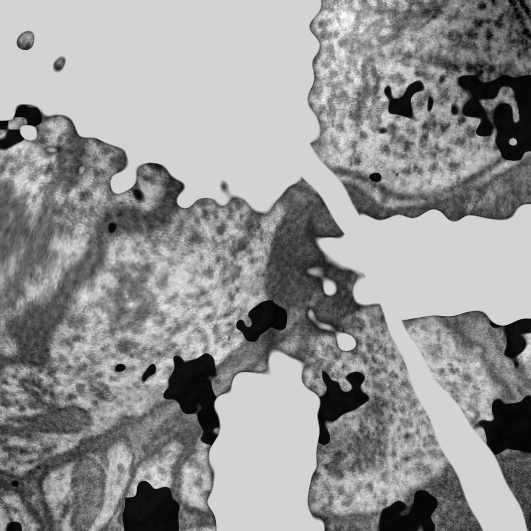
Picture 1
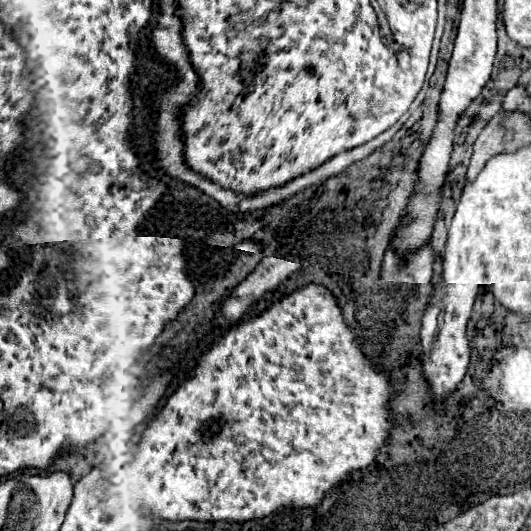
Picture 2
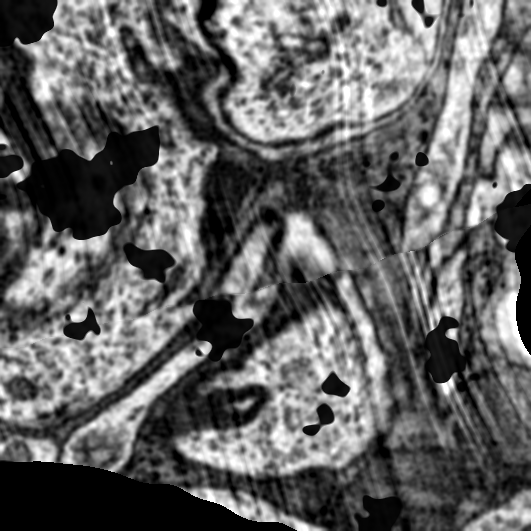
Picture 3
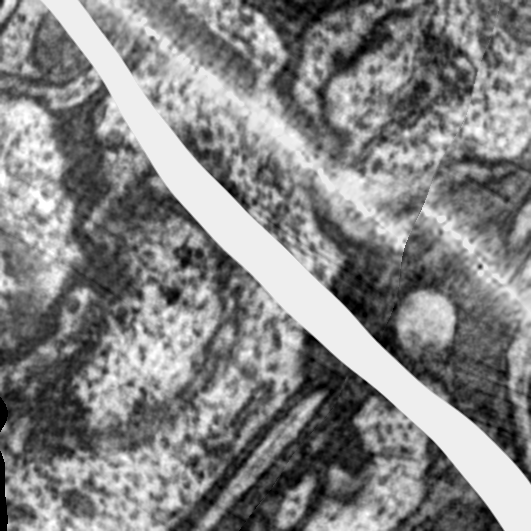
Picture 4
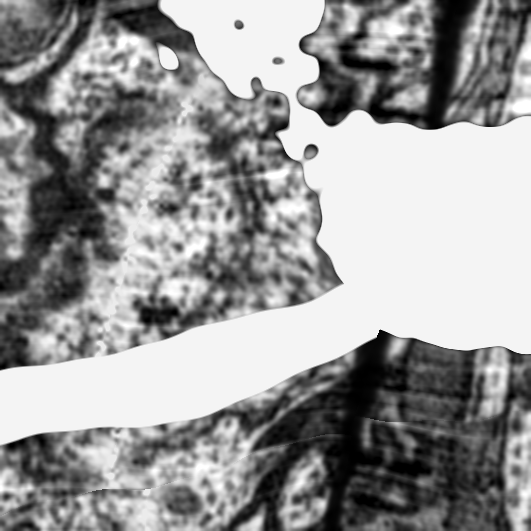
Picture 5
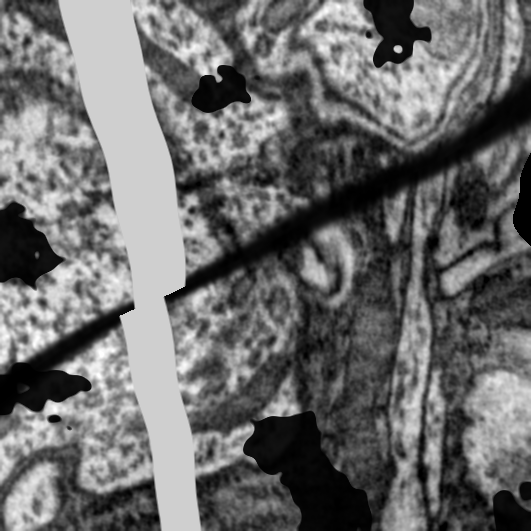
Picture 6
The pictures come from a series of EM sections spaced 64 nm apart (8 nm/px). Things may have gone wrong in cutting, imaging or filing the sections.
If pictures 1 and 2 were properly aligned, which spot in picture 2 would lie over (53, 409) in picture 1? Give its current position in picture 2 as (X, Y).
(0, 406)

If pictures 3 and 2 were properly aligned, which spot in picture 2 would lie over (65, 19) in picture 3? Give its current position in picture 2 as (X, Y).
(77, 36)

